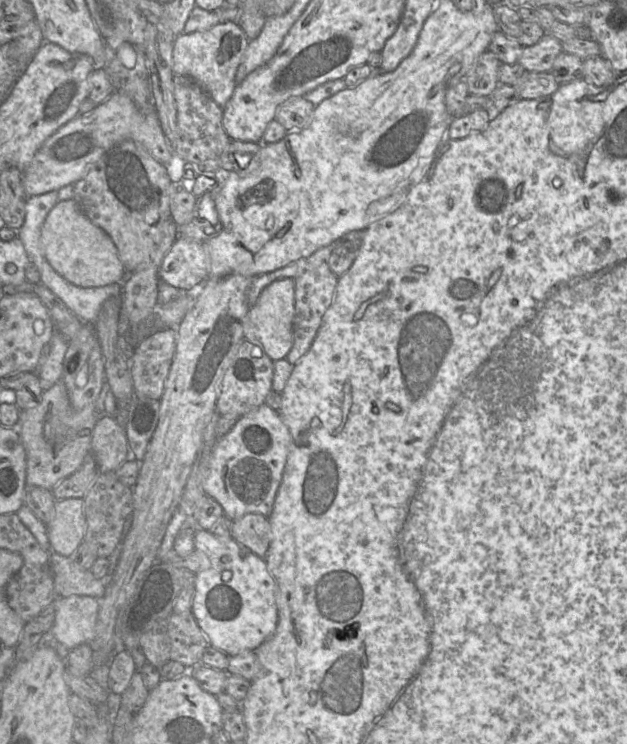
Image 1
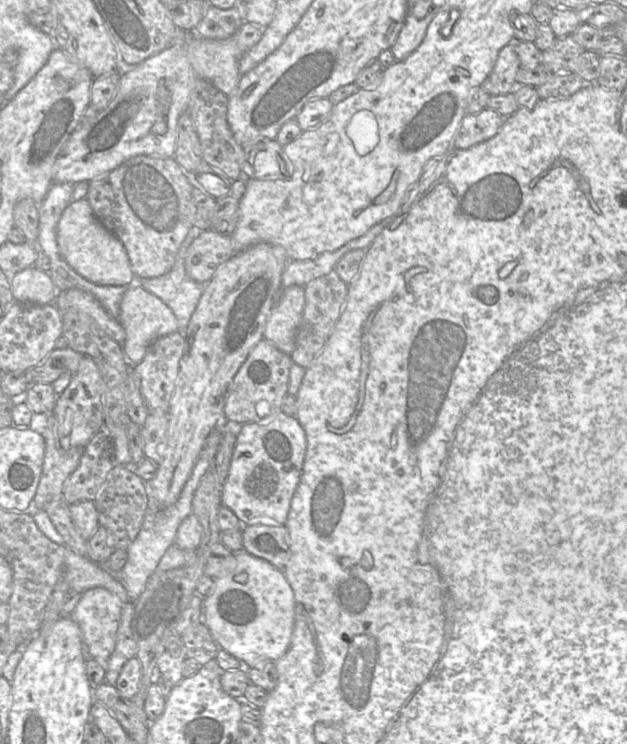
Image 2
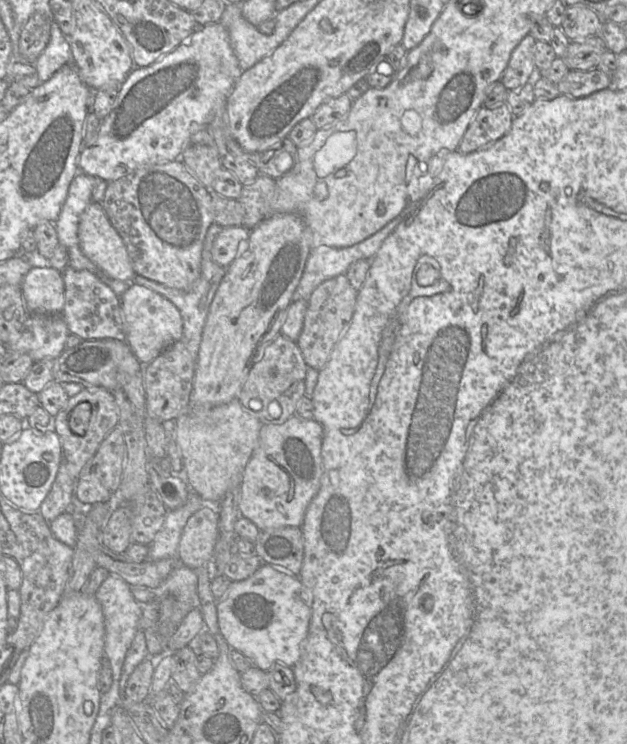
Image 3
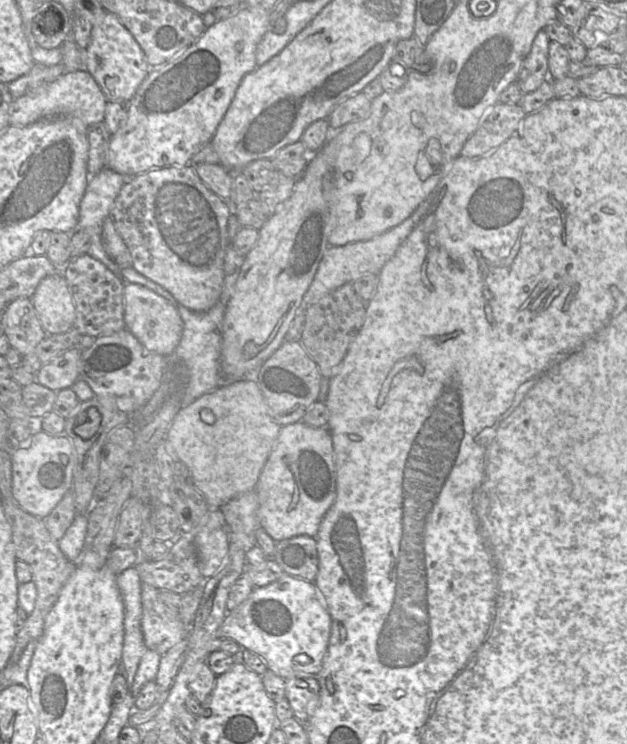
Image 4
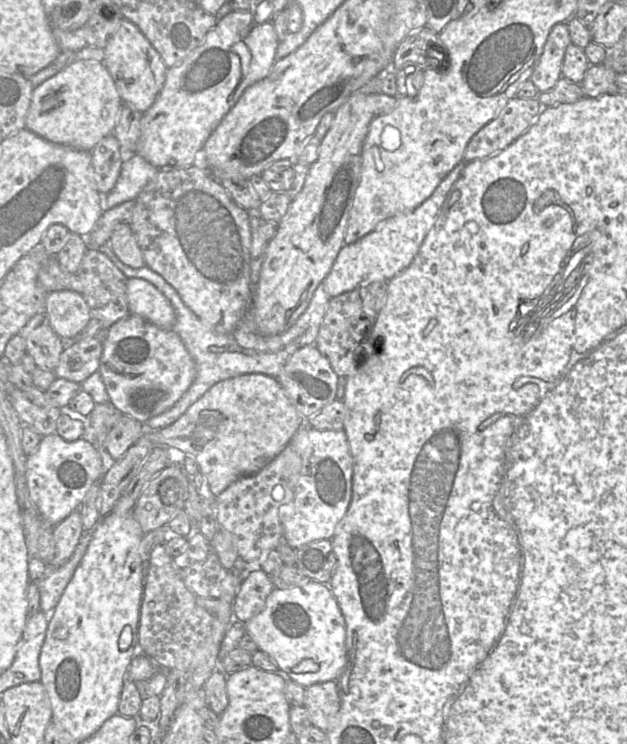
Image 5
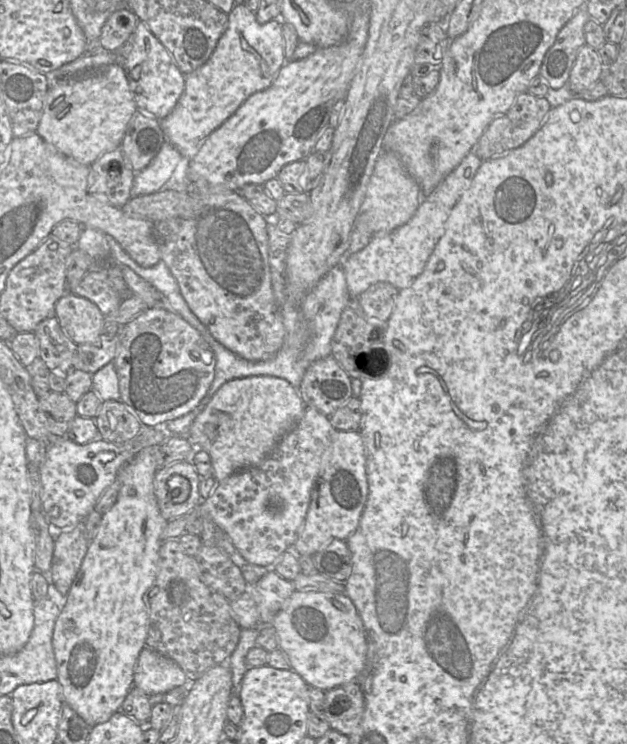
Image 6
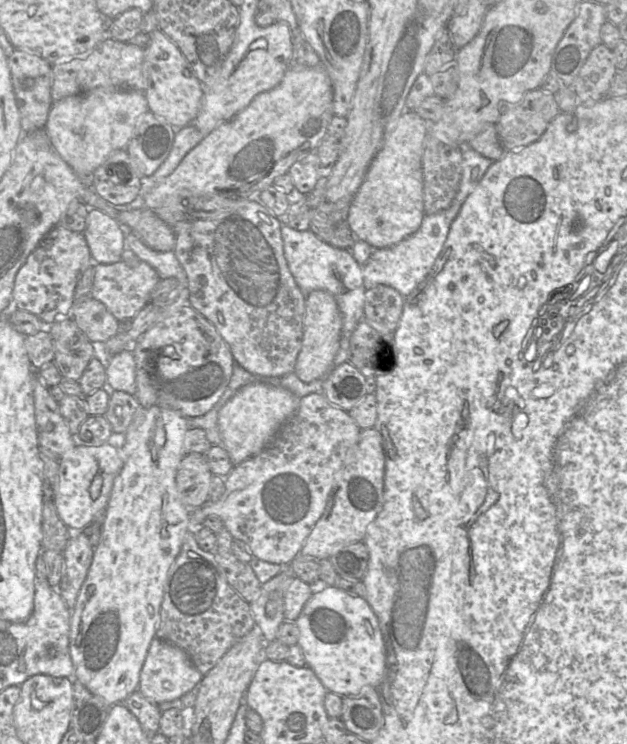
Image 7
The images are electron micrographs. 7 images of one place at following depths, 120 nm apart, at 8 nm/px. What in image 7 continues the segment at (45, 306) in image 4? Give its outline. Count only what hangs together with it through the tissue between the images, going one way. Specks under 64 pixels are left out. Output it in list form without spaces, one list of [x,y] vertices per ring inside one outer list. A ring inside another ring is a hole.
[[[91,297],[75,300],[70,317],[92,343],[106,342],[119,332],[119,321],[104,304]]]

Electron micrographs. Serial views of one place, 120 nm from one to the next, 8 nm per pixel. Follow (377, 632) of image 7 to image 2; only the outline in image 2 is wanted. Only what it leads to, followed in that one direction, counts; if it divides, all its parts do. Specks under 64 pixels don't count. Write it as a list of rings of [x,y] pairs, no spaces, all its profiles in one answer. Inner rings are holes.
[[[244,549],[232,552],[237,560],[236,568],[232,573],[214,579],[212,591],[202,600],[202,622],[216,644],[240,660],[245,667],[263,667],[283,657],[291,645],[295,629],[295,593],[284,571]]]

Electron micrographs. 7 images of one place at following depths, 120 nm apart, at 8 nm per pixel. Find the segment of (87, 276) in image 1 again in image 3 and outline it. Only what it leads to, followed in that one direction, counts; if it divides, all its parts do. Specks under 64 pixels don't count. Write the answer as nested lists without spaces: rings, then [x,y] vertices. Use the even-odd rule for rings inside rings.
[[[90,202],[82,213],[78,225],[78,239],[82,253],[107,276],[123,282],[132,282],[136,273],[127,249],[99,203]]]

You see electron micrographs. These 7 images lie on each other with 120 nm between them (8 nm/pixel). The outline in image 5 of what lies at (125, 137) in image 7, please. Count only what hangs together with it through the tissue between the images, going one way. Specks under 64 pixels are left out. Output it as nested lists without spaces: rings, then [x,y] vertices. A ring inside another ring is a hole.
[[[74,61],[34,87],[25,125],[49,142],[92,151],[102,138],[113,134],[121,105],[115,83],[102,62]]]

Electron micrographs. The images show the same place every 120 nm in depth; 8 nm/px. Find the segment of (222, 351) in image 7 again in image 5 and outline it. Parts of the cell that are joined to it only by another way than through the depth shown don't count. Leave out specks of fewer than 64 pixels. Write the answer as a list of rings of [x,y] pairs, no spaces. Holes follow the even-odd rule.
[[[134,314],[108,328],[98,372],[113,407],[141,424],[173,407],[196,376],[195,363],[179,335]]]

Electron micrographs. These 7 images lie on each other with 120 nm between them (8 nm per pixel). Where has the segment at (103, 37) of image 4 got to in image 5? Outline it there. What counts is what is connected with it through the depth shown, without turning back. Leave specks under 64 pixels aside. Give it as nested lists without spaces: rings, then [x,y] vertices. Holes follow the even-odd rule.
[[[127,19],[122,21],[103,50],[104,58],[101,62],[109,71],[122,101],[141,113],[146,112],[154,103],[166,78],[167,67],[158,51],[140,29]]]

